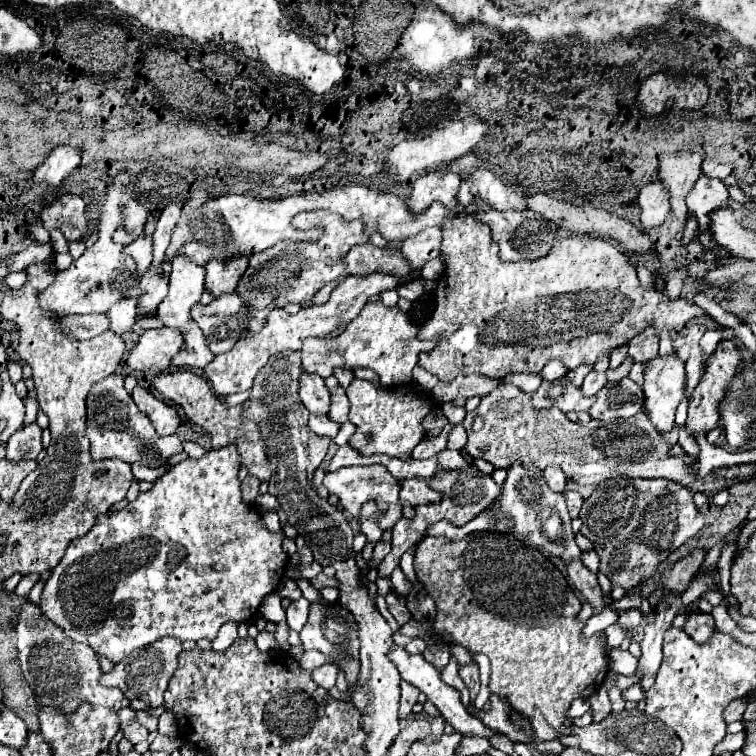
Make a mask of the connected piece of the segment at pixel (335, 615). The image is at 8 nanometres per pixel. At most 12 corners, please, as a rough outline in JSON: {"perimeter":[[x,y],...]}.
{"perimeter":[[310,606],[304,650],[358,660],[358,624],[346,608]]}

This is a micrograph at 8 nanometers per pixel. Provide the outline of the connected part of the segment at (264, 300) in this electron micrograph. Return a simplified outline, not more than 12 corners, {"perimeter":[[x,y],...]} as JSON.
{"perimeter":[[300,212],[324,226],[316,244],[278,242],[254,254],[238,284],[250,306],[310,302],[344,274],[340,258],[368,242],[362,222]]}

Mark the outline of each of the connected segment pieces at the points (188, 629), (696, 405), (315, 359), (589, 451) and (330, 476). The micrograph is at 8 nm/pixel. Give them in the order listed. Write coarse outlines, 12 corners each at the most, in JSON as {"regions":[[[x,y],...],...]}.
{"regions":[[[234,446],[98,516],[40,610],[114,664],[214,640],[288,554]],[[724,340],[694,388],[686,432],[718,426],[740,352]],[[366,304],[342,334],[306,340],[302,370],[370,368],[406,386],[438,342],[396,306]],[[498,386],[466,414],[462,450],[494,468],[560,466],[580,486],[730,482],[668,454],[644,412],[574,424]],[[382,464],[324,474],[324,486],[358,518],[374,500],[382,510],[398,502],[400,482]]]}

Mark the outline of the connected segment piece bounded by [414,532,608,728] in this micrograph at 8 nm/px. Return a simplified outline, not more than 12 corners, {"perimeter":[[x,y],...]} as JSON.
{"perimeter":[[502,532],[424,536],[432,632],[552,728],[608,672],[564,562]]}

